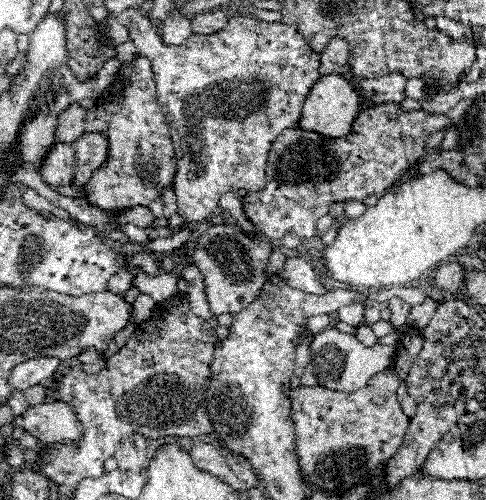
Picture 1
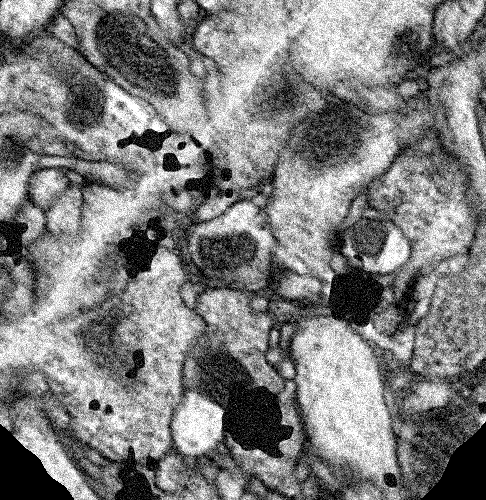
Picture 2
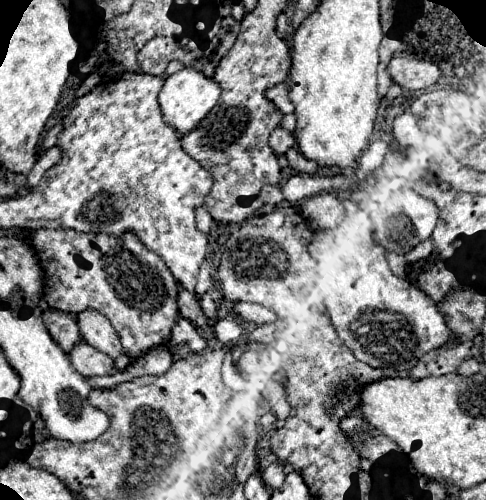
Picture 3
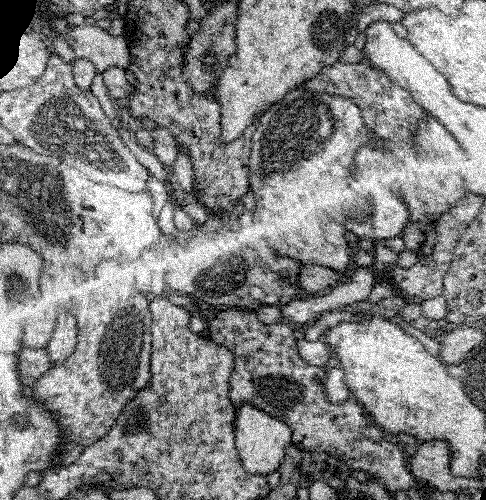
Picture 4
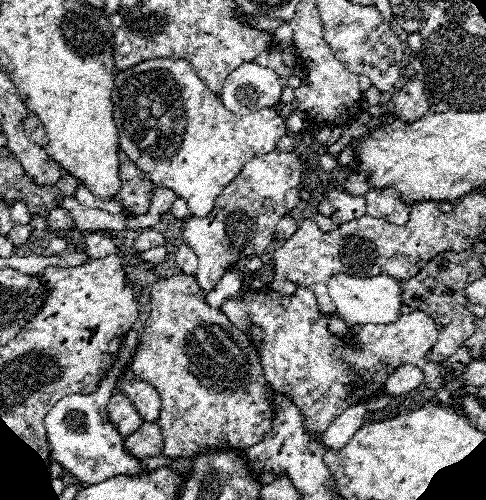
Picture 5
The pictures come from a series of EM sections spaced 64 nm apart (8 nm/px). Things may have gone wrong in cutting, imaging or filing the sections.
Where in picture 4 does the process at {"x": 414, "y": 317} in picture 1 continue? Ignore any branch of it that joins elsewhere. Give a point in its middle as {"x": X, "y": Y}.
{"x": 435, "y": 307}

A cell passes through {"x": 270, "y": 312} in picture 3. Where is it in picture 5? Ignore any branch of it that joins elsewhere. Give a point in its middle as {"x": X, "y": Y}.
{"x": 187, "y": 259}

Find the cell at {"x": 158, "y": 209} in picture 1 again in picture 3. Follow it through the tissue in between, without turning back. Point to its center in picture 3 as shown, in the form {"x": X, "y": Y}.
{"x": 189, "y": 307}

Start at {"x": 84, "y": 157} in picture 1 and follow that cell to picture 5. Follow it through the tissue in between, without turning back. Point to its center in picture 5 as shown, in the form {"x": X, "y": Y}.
{"x": 148, "y": 401}

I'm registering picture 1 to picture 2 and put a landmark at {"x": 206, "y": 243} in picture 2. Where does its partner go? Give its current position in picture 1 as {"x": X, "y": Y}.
{"x": 211, "y": 249}

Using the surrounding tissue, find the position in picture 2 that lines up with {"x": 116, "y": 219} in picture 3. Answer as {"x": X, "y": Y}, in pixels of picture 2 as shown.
{"x": 108, "y": 319}

